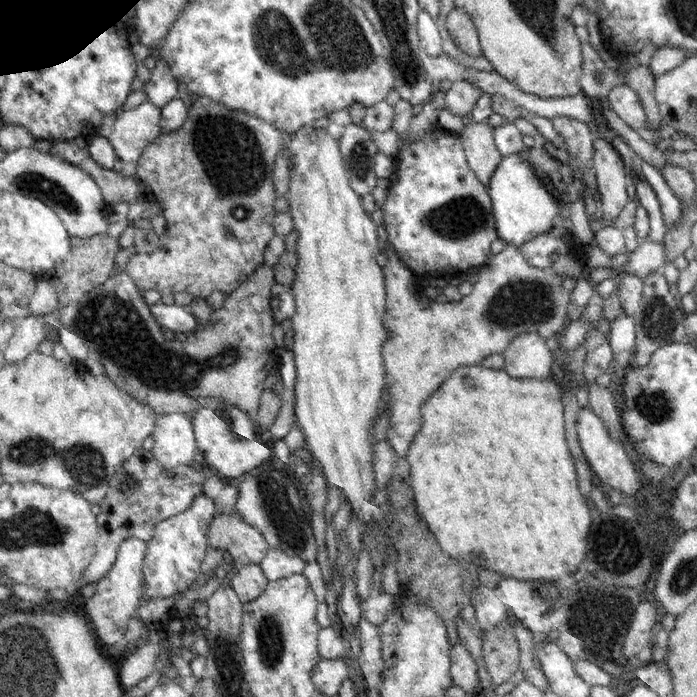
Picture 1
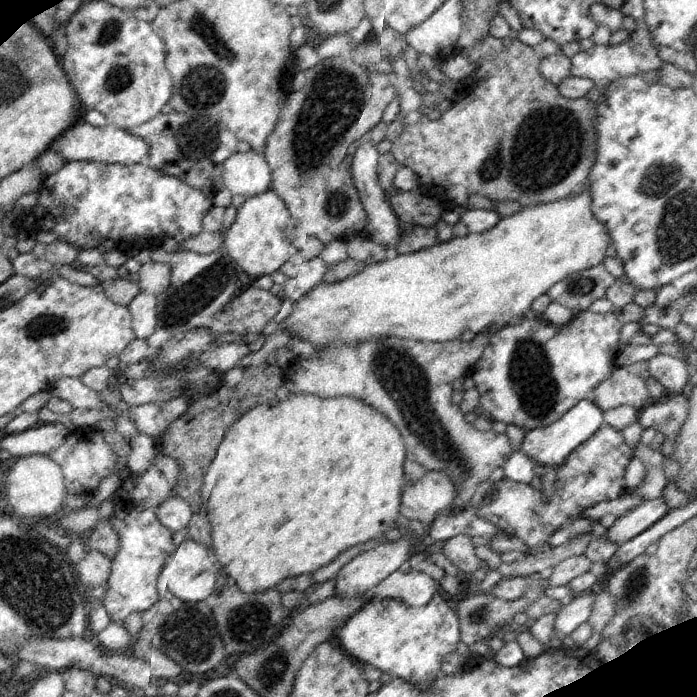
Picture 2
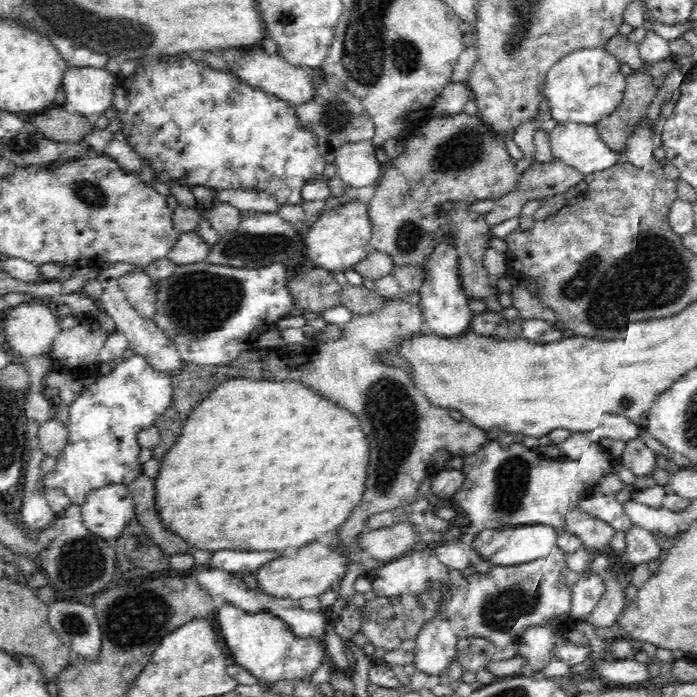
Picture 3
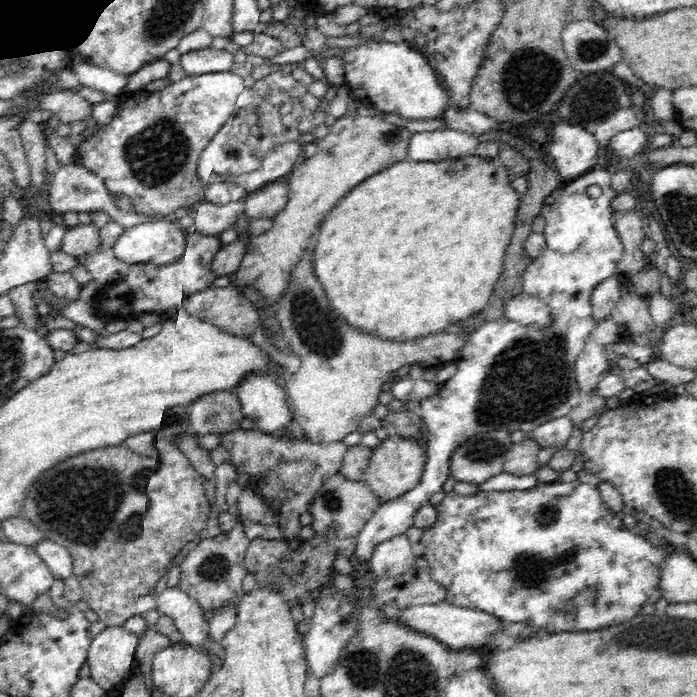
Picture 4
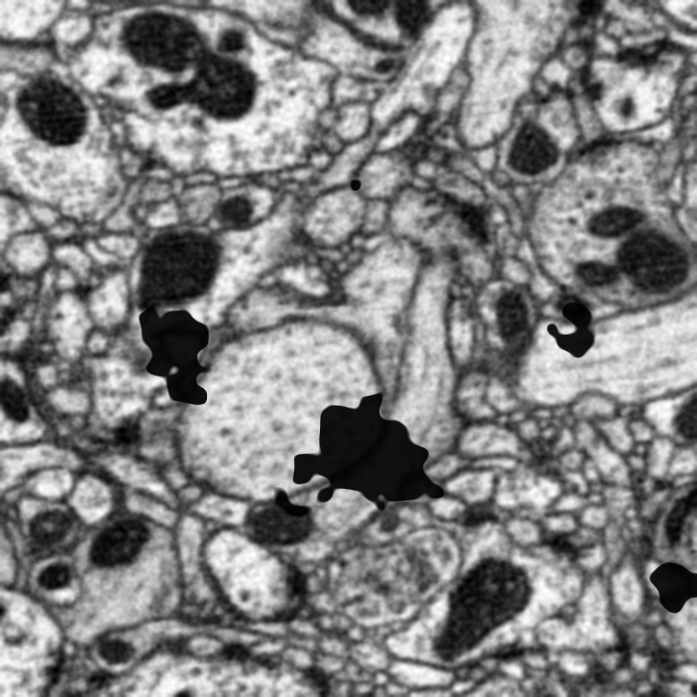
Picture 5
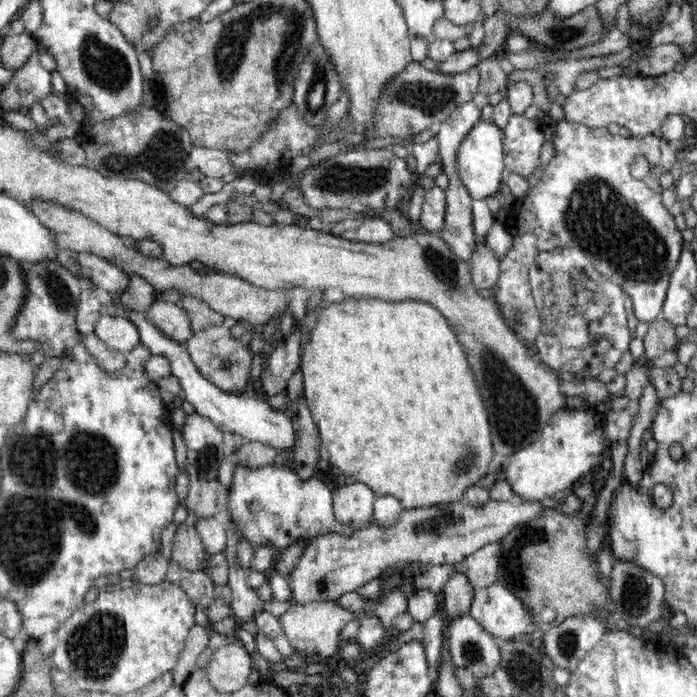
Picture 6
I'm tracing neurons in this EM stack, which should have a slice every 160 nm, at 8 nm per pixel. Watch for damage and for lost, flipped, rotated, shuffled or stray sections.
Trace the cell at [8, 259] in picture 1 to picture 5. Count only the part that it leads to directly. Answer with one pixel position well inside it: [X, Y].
[632, 94]

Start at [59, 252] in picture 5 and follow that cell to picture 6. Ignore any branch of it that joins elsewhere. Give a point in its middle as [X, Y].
[245, 604]

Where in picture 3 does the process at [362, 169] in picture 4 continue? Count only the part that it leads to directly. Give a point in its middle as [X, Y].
[315, 569]

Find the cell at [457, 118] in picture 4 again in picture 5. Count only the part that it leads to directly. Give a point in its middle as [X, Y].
[145, 506]

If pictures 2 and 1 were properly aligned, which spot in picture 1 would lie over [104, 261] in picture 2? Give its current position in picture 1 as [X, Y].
[221, 599]

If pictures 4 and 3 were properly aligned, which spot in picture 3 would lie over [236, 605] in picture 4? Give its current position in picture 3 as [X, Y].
[523, 137]

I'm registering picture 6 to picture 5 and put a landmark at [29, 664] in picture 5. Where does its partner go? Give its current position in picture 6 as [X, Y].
[653, 678]

